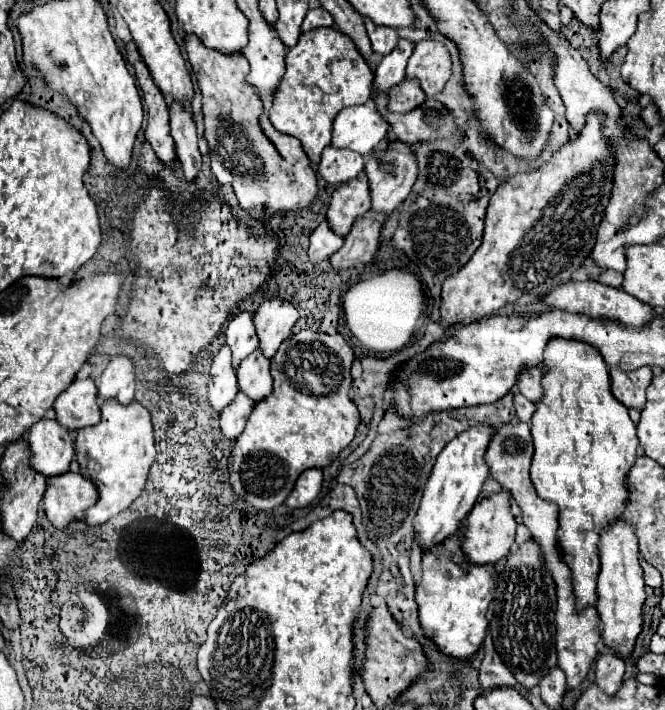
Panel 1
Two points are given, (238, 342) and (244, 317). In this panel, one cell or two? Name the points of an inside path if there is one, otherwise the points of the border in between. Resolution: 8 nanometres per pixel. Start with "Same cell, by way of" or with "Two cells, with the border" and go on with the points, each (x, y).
Same cell, by way of (239, 342)

